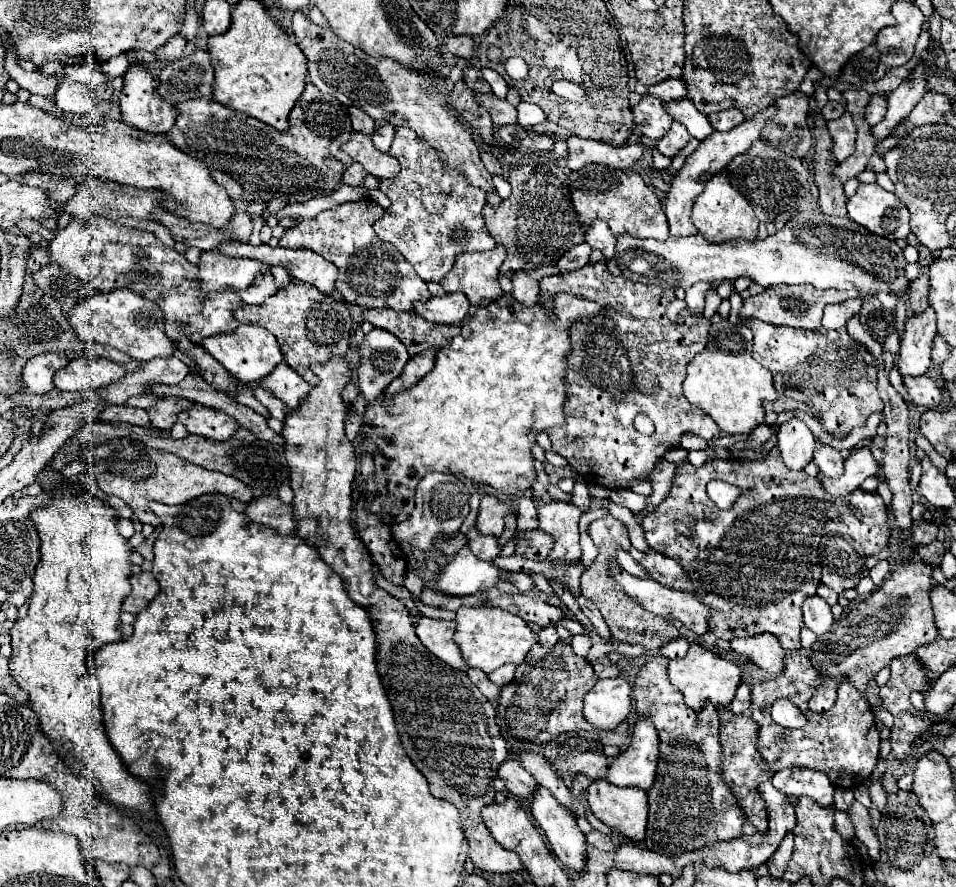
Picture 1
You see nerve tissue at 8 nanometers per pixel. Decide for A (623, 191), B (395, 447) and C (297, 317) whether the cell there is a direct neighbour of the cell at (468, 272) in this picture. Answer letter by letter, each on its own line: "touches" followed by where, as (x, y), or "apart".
A: apart
B: touches (489, 303)
C: apart

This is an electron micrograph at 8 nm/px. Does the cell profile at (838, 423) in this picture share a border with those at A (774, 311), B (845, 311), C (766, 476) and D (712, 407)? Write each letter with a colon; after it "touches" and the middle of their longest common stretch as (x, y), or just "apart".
A: touches (782, 324)
B: touches (831, 329)
C: apart
D: touches (762, 364)

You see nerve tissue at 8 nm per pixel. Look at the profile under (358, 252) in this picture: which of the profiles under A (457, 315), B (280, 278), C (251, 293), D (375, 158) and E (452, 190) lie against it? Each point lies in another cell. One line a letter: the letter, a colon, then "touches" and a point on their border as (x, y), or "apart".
A: touches (421, 302)
B: apart
C: apart
D: apart
E: touches (397, 249)

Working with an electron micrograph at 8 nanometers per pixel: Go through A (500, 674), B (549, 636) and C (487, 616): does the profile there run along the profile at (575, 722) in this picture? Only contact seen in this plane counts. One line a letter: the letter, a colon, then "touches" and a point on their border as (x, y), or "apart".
A: touches (512, 680)
B: touches (546, 646)
C: touches (526, 654)

